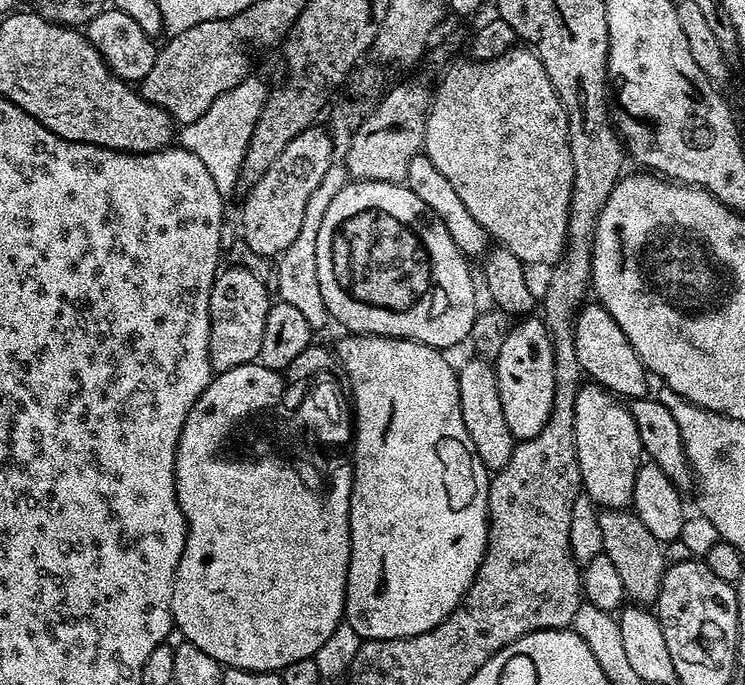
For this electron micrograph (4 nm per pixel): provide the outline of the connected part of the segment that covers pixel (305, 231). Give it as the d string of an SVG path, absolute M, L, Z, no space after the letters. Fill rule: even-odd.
M334 162L330 170L326 170L326 178L318 182L318 188L310 194L310 202L306 202L306 215L302 218L302 227L294 237L294 242L290 242L290 246L286 246L286 250L275 261L278 270L276 292L279 299L296 307L314 330L330 324L326 302L322 302L322 286L318 286L318 229L322 227L322 218L326 218L330 202L334 202L334 194L338 194L338 190L342 190L349 180L348 170L343 163Z

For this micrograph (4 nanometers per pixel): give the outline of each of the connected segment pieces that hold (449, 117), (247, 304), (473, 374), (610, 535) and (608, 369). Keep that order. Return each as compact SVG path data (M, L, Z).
M514 46L506 54L493 60L472 60L464 68L464 81L460 84L460 92L448 92L444 84L436 84L432 97L432 107L428 109L426 122L426 138L422 149L423 155L438 166L438 171L445 176L446 182L454 186L458 198L466 205L466 210L474 214L474 222L481 224L488 231L493 241L499 242L510 254L514 254L526 266L532 264L555 264L562 255L568 242L568 211L570 210L570 194L574 186L574 158L570 154L570 138L568 137L568 119L566 110L546 74L546 66L536 56L536 53L527 46Z
M228 266L217 271L216 281L210 290L210 362L213 373L234 370L243 364L251 364L262 350L262 330L266 330L266 314L270 303L270 294L250 270L239 266Z
M471 359L459 365L456 373L462 422L466 422L466 430L474 442L478 458L482 458L489 473L495 474L506 466L506 462L510 462L510 454L514 454L518 441L510 434L510 426L506 426L506 414L502 414L502 398L498 398L495 367L484 359Z
M605 508L600 512L598 526L602 526L603 555L608 556L610 562L614 562L618 575L622 577L625 597L640 606L655 605L666 567L665 545L658 538L654 538L654 534L646 530L646 526L642 526L636 513L631 510Z
M585 303L584 307L576 313L574 350L578 353L580 371L589 381L599 384L613 396L623 398L625 401L643 401L640 399L648 392L650 373L638 358L638 354L634 354L634 346L630 346L630 338L622 334L622 326L618 326L618 322L610 318L610 314L600 303Z

